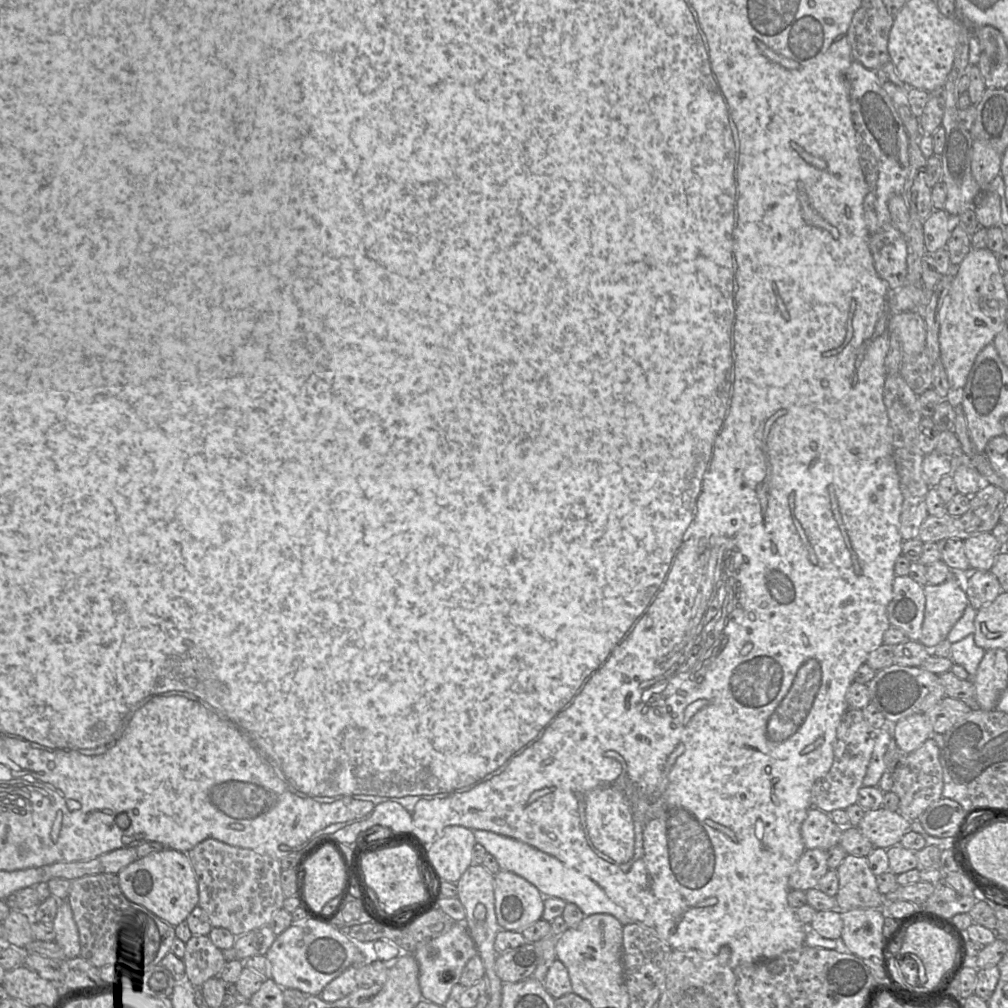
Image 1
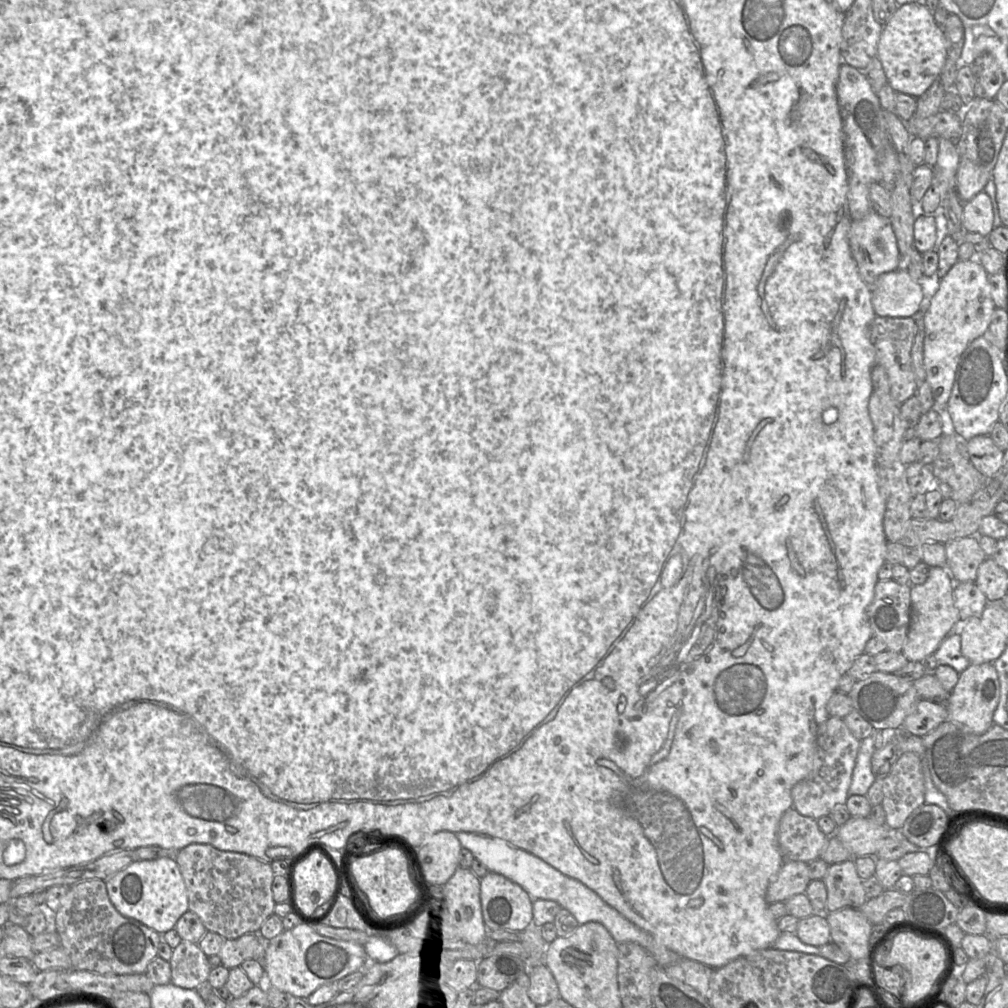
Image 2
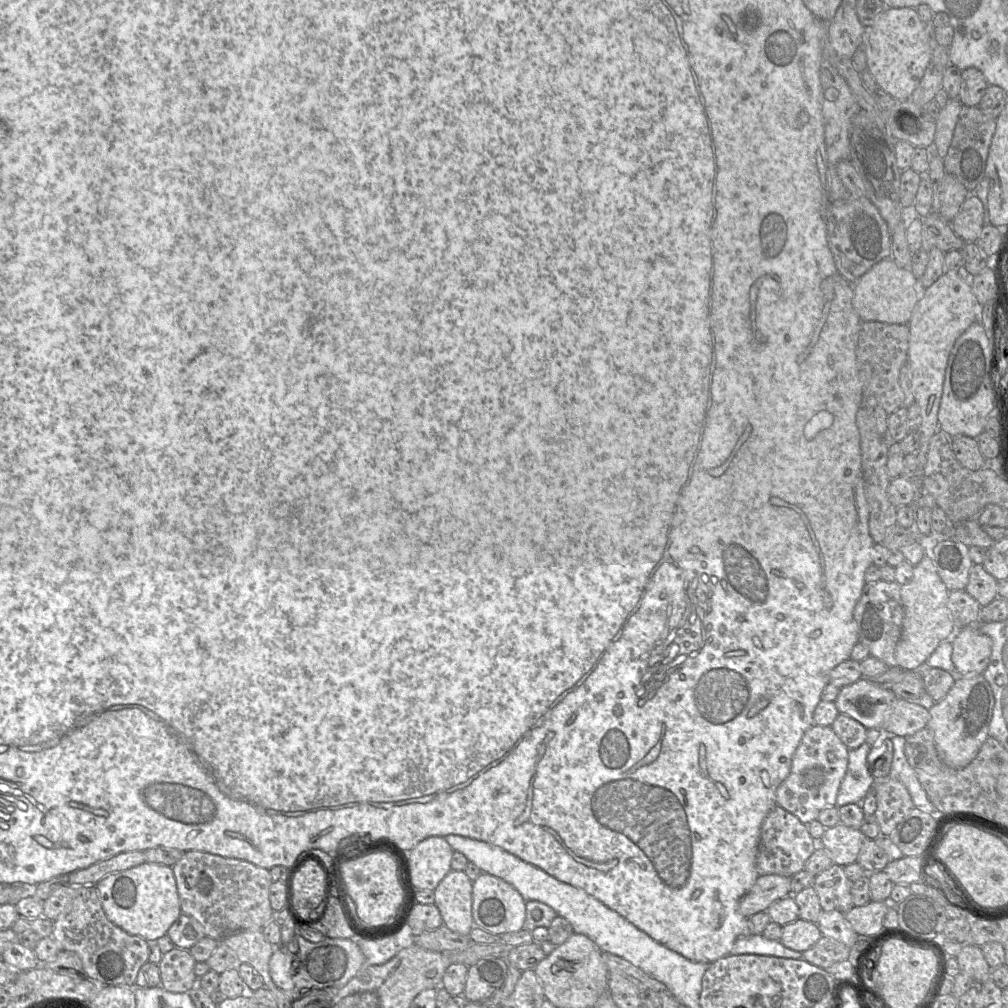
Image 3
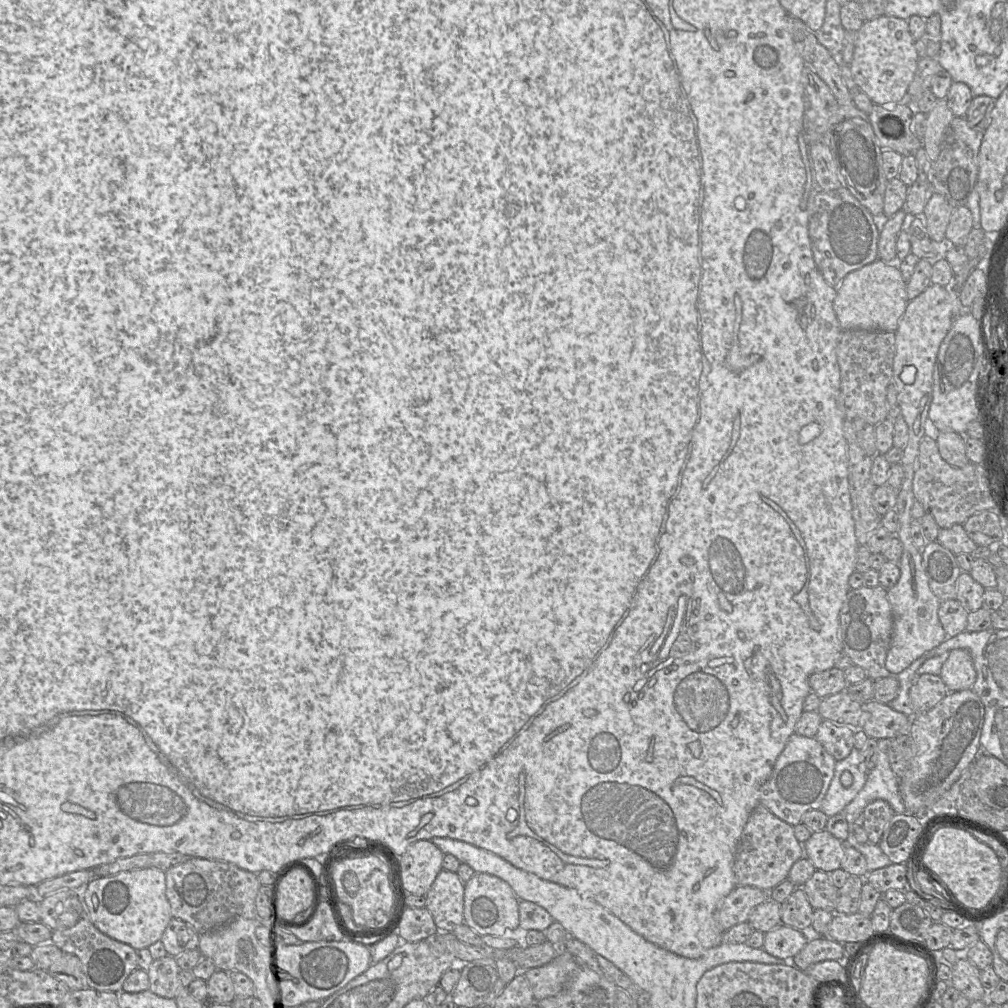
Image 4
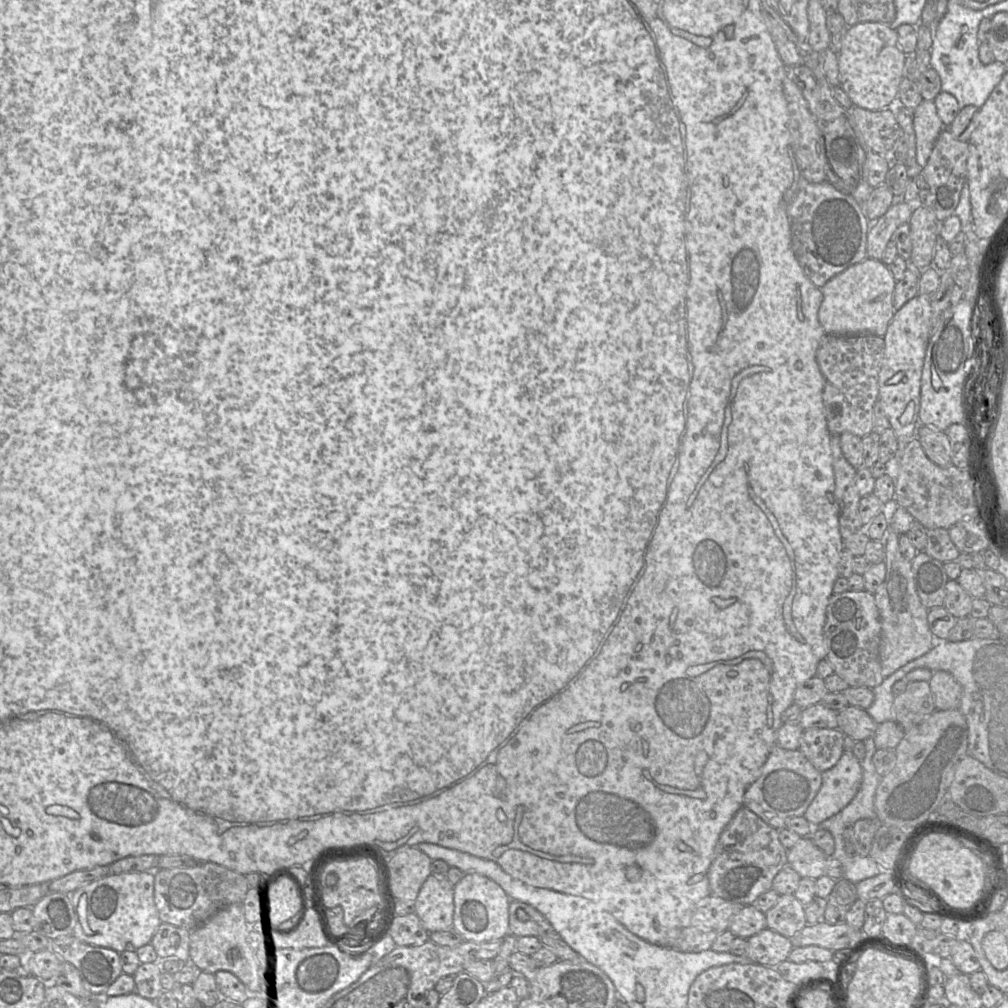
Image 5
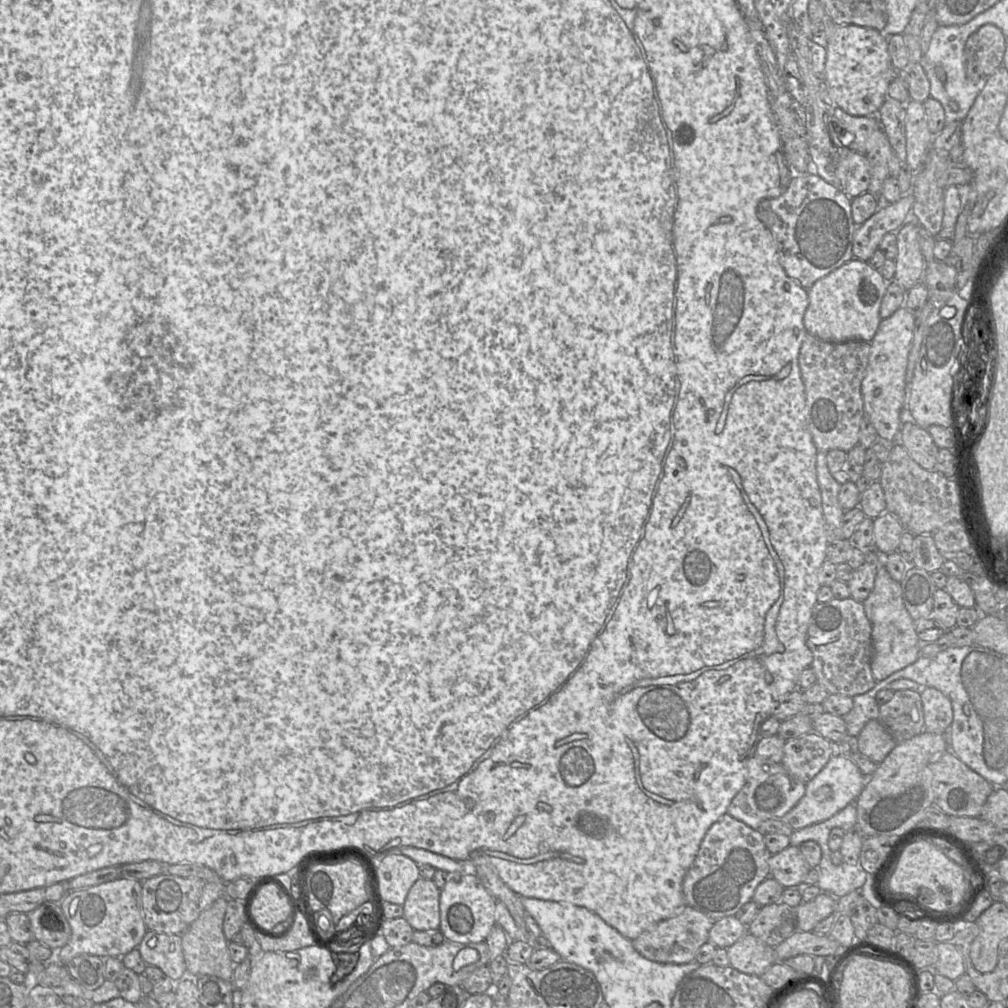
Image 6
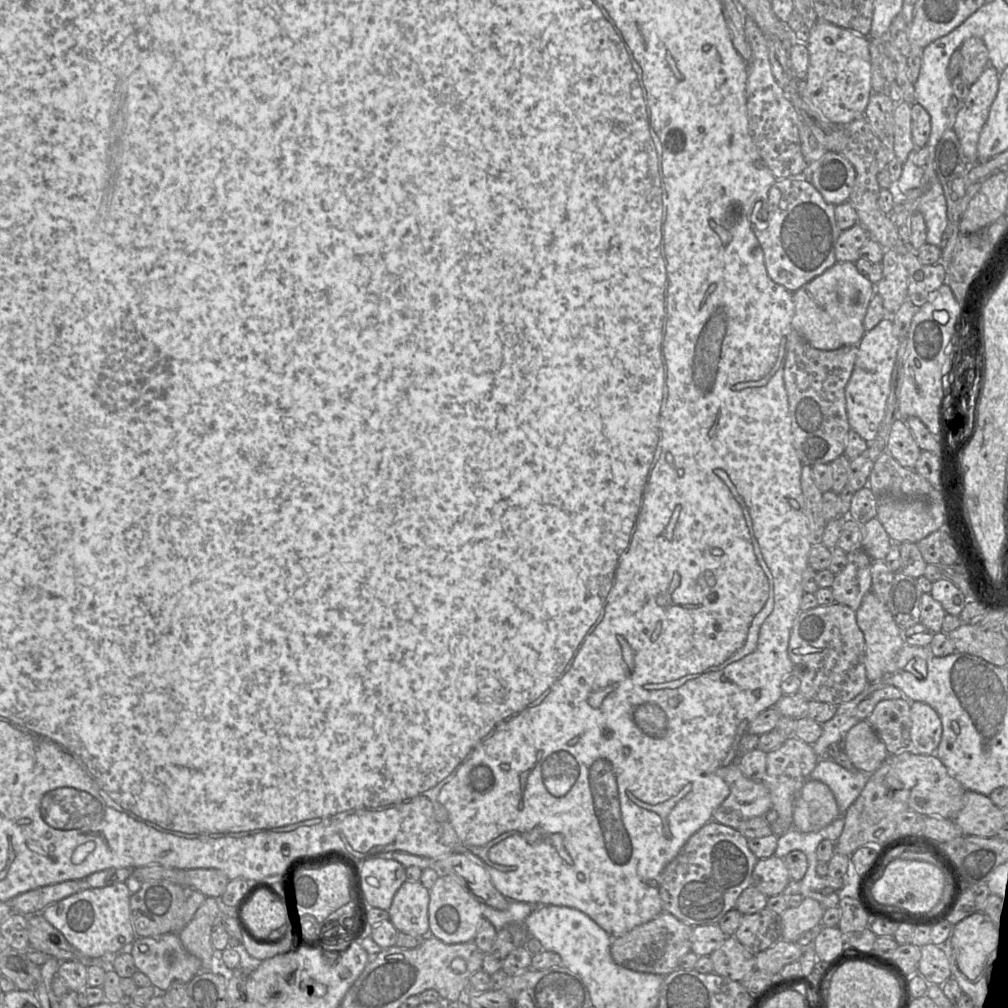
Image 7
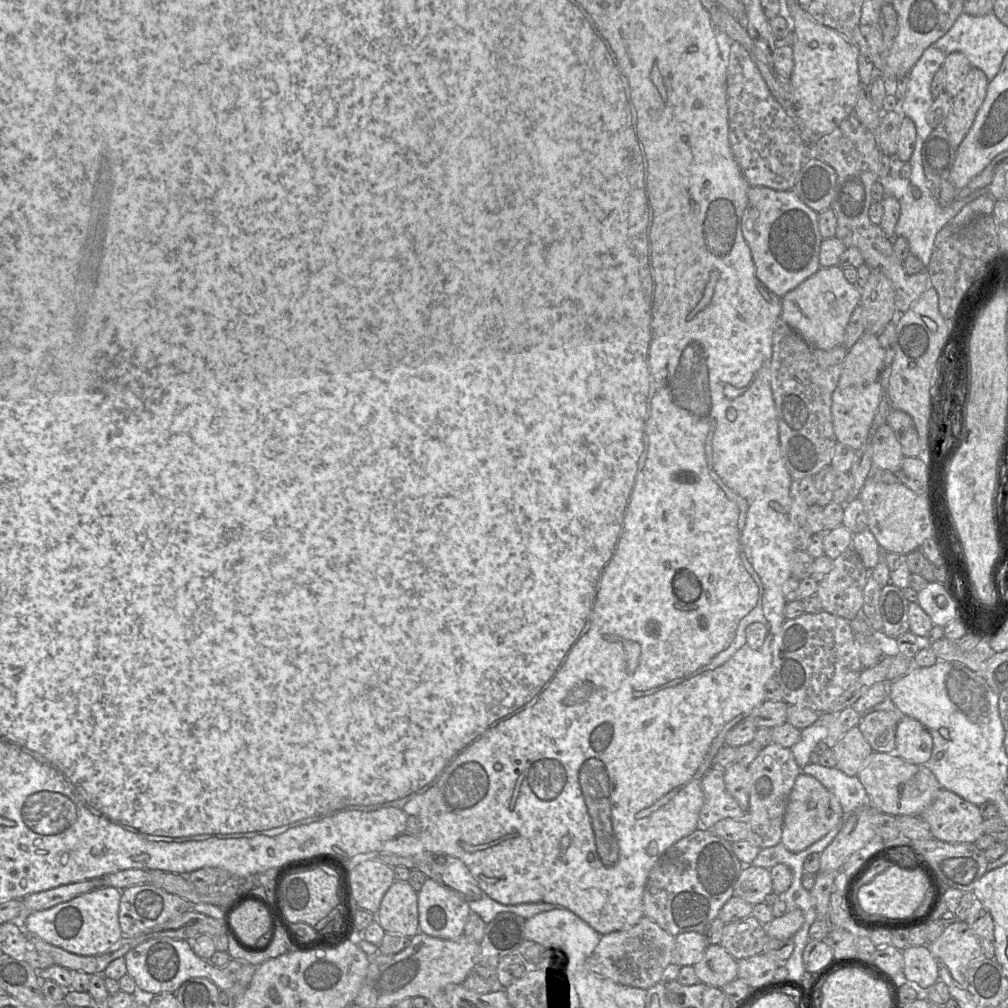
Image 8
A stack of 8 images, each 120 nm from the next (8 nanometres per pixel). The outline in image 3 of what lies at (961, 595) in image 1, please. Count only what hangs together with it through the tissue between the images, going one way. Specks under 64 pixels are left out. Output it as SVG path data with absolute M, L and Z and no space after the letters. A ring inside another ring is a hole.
M925 555L914 566L913 577L909 583L901 586L900 594L904 618L901 638L895 648L895 660L899 668L910 671L925 663L940 643L954 636L955 624L948 607L950 591L929 556Z

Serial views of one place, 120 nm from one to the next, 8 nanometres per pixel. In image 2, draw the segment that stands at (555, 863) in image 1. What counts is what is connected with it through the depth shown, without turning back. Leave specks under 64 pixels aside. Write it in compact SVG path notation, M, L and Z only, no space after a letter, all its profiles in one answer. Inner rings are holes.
M459 831L455 834L462 847L471 851L475 859L483 863L489 872L500 874L520 885L532 899L557 902L562 908L571 912L580 925L588 922L602 924L618 944L626 942L639 944L655 958L658 966L667 967L683 958L676 952L660 944L651 934L625 918L582 882L566 876L541 858L501 838L473 831Z

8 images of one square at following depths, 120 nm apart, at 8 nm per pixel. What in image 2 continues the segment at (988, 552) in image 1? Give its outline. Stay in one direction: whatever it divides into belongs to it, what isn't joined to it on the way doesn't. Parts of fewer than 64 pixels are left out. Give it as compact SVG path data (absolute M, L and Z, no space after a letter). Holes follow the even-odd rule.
M978 536L954 539L945 544L946 566L955 583L975 582L977 571L987 559Z

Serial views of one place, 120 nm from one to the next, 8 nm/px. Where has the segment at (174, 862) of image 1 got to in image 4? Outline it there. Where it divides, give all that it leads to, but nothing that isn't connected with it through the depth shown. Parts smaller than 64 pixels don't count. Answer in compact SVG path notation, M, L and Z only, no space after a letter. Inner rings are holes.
M147 867L95 877L81 890L81 899L86 915L98 930L135 950L148 948L161 940L172 919L166 897L166 874L157 868Z

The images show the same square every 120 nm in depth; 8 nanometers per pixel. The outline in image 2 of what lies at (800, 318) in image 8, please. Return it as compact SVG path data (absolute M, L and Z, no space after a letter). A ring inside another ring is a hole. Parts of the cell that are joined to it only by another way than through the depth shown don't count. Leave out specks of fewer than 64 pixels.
M903 269L881 274L871 287L876 316L919 317L924 311L922 287Z

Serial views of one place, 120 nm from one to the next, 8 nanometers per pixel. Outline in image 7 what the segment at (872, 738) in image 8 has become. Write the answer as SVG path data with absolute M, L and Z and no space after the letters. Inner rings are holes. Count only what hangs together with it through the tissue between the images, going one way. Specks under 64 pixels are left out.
M905 697L883 700L866 718L890 755L909 751L912 726L910 710L911 701Z

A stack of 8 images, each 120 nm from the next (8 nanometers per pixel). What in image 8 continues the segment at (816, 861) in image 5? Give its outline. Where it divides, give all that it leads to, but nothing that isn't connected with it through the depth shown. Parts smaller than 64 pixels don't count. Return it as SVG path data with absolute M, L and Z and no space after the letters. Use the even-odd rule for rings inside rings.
M745 865L734 887L734 896L751 904L764 902L773 892L770 870L753 865Z

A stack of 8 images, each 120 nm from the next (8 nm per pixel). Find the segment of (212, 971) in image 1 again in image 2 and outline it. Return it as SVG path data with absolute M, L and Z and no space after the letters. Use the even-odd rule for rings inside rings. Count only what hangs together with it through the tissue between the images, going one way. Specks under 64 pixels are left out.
M182 940L169 960L171 983L185 989L197 989L207 981L212 969L208 959L197 943Z

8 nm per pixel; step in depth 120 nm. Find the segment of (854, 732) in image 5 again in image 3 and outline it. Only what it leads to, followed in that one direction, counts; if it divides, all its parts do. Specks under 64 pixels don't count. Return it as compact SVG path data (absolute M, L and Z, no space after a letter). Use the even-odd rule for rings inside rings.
M896 699L879 729L897 736L911 736L928 724L929 709L915 702Z

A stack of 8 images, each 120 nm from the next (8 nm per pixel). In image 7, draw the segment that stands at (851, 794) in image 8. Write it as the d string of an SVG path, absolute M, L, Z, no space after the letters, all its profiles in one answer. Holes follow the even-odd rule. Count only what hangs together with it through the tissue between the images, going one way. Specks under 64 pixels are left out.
M819 760L809 779L821 781L831 789L843 815L863 791L869 774L849 771L833 761Z

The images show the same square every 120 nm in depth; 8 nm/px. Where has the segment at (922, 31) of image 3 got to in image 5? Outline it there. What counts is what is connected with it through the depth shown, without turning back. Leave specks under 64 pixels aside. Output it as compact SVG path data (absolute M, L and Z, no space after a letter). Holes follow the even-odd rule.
M862 22L847 27L837 59L840 87L853 106L877 111L896 104L906 61L906 55L900 50L897 41L896 29L886 23Z

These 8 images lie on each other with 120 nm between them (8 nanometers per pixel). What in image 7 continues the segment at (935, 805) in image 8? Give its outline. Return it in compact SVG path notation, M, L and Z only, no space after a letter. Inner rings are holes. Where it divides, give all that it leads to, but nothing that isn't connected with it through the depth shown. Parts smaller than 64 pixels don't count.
M966 791L961 810L952 819L964 836L995 837L1006 824L1003 809L995 806L989 796Z

